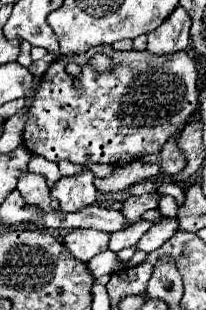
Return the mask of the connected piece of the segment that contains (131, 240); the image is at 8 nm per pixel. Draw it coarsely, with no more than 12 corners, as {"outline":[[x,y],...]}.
{"outline":[[147,220],[111,234],[109,250],[119,252],[135,246],[153,224]]}

